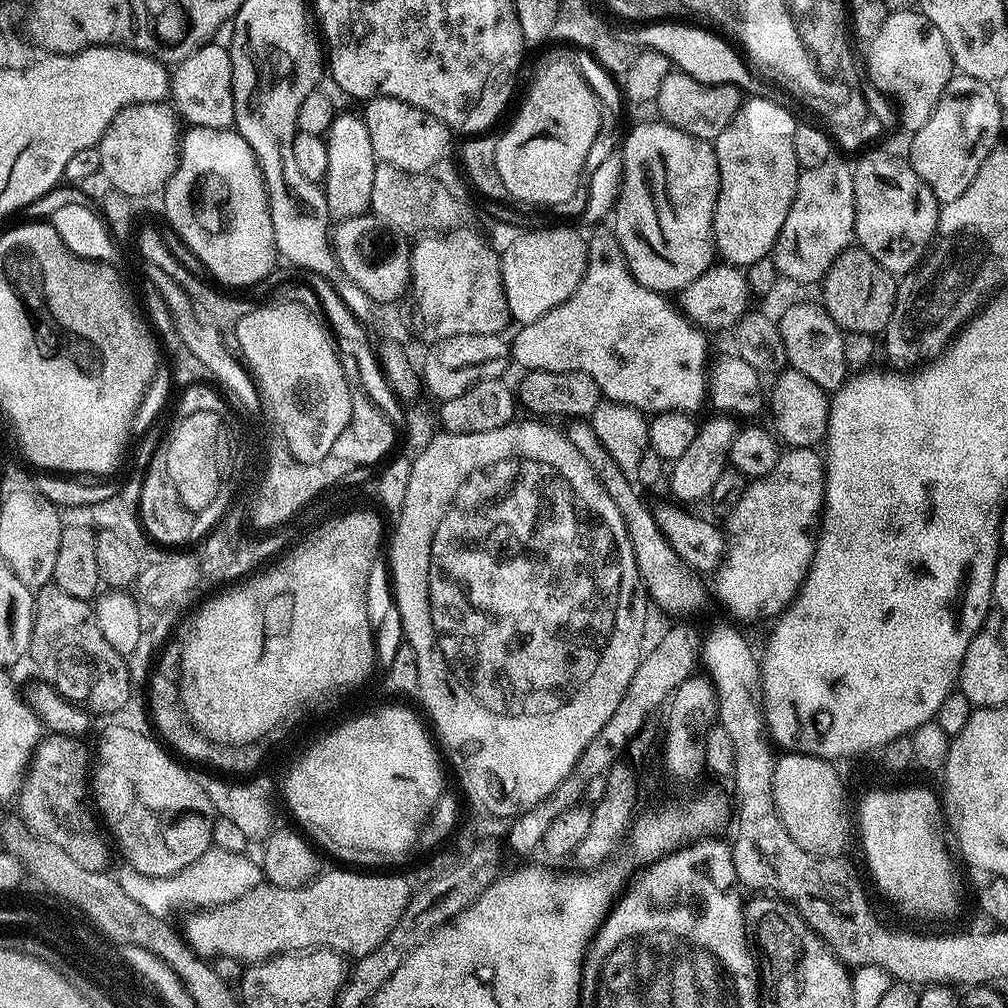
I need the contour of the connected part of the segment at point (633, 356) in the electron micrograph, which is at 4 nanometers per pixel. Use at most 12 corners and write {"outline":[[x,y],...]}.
{"outline":[[615,235],[521,324],[530,372],[585,372],[645,414],[706,400],[705,333],[632,276]]}

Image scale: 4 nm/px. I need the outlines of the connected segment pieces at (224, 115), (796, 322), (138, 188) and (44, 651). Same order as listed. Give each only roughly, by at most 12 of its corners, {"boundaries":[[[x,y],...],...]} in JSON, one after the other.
{"boundaries":[[[209,42],[170,72],[175,111],[232,128],[231,51]],[[819,303],[778,317],[783,355],[832,394],[850,365],[845,333]],[[132,103],[97,144],[100,172],[135,200],[163,191],[182,130],[167,103]],[[35,589],[30,660],[93,717],[122,711],[128,661],[95,607]]]}

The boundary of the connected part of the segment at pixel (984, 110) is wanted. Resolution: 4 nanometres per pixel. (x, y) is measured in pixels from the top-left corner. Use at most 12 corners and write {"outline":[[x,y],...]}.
{"outline":[[957,71],[906,159],[937,201],[997,147],[996,90]]}

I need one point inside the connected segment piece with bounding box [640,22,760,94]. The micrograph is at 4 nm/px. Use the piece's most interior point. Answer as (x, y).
(703, 55)

